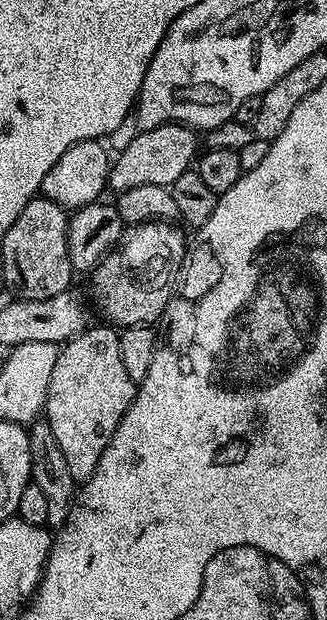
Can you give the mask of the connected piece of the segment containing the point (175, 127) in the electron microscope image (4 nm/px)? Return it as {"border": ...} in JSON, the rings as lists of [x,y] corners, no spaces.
{"border":[[[166,122],[151,130],[142,130],[134,137],[132,144],[128,144],[128,148],[117,151],[110,167],[109,189],[121,192],[140,184],[156,184],[168,188],[195,165],[200,150],[198,142],[200,146],[199,135],[191,127],[182,126],[179,122]]]}

